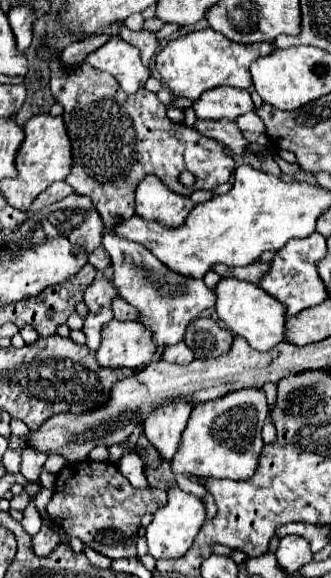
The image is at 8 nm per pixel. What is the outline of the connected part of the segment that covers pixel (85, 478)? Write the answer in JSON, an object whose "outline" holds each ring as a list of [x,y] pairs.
{"outline":[[[73,462],[67,464],[55,482],[53,500],[47,506],[53,524],[63,528],[69,536],[83,540],[95,552],[117,560],[137,556],[135,542],[139,520],[143,514],[153,514],[157,508],[165,506],[167,494],[161,488],[135,488],[111,462]]]}

